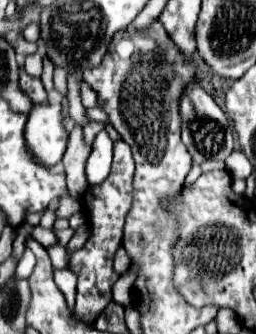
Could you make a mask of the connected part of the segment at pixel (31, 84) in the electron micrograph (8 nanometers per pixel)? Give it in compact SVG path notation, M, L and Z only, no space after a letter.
M21 73L21 89L31 97L33 103L45 103L47 101L47 93L43 89L43 83L37 77Z

